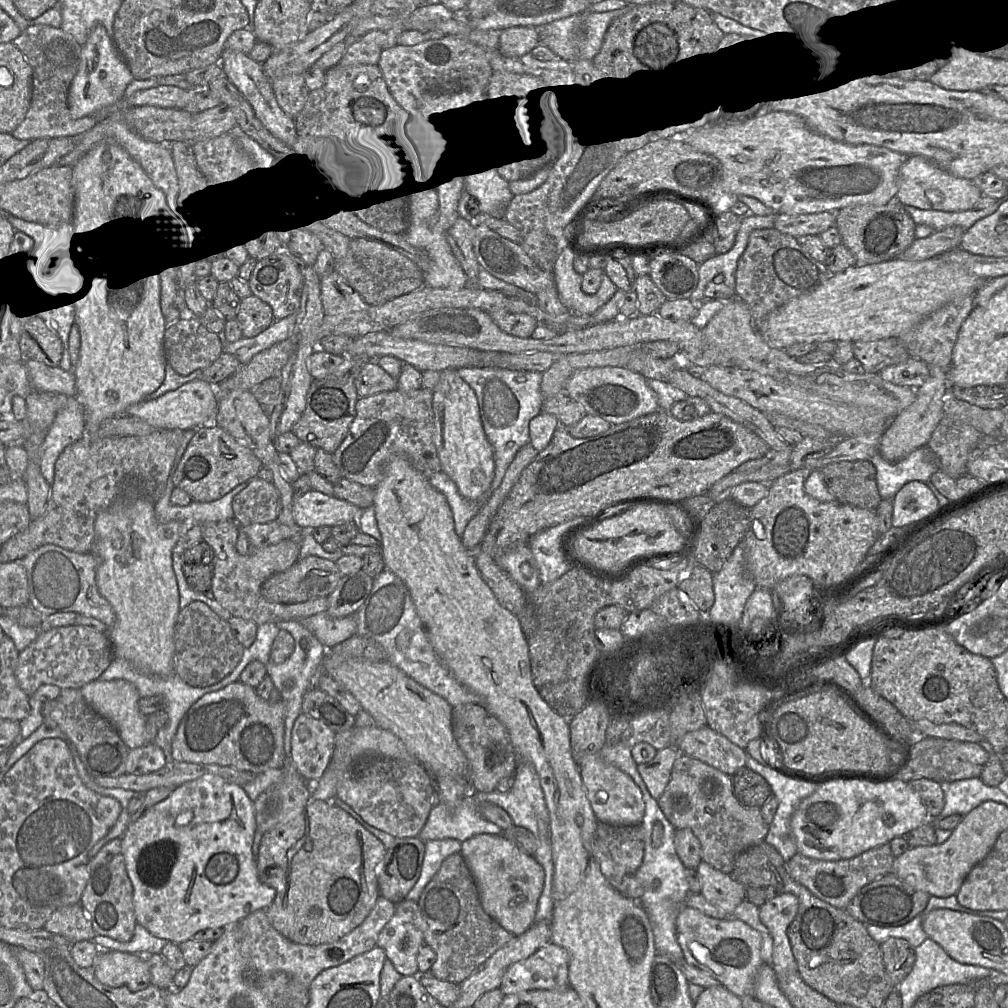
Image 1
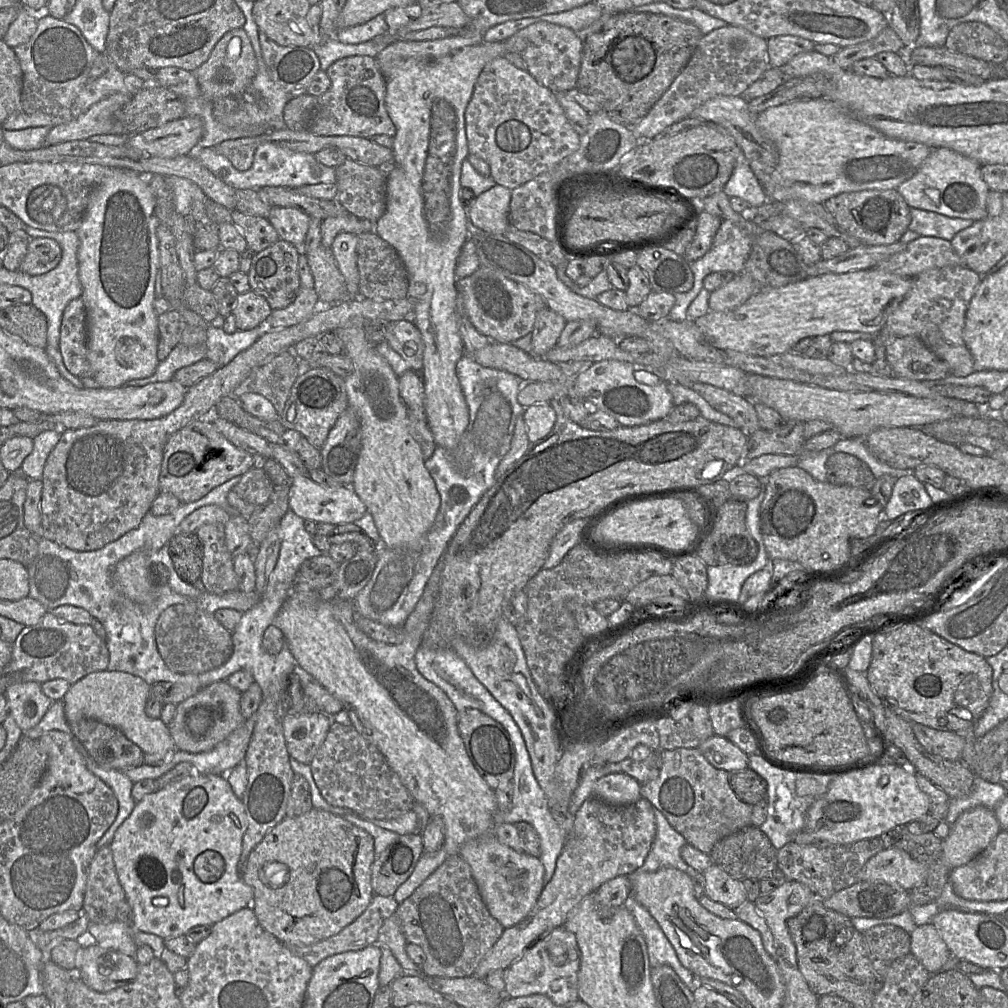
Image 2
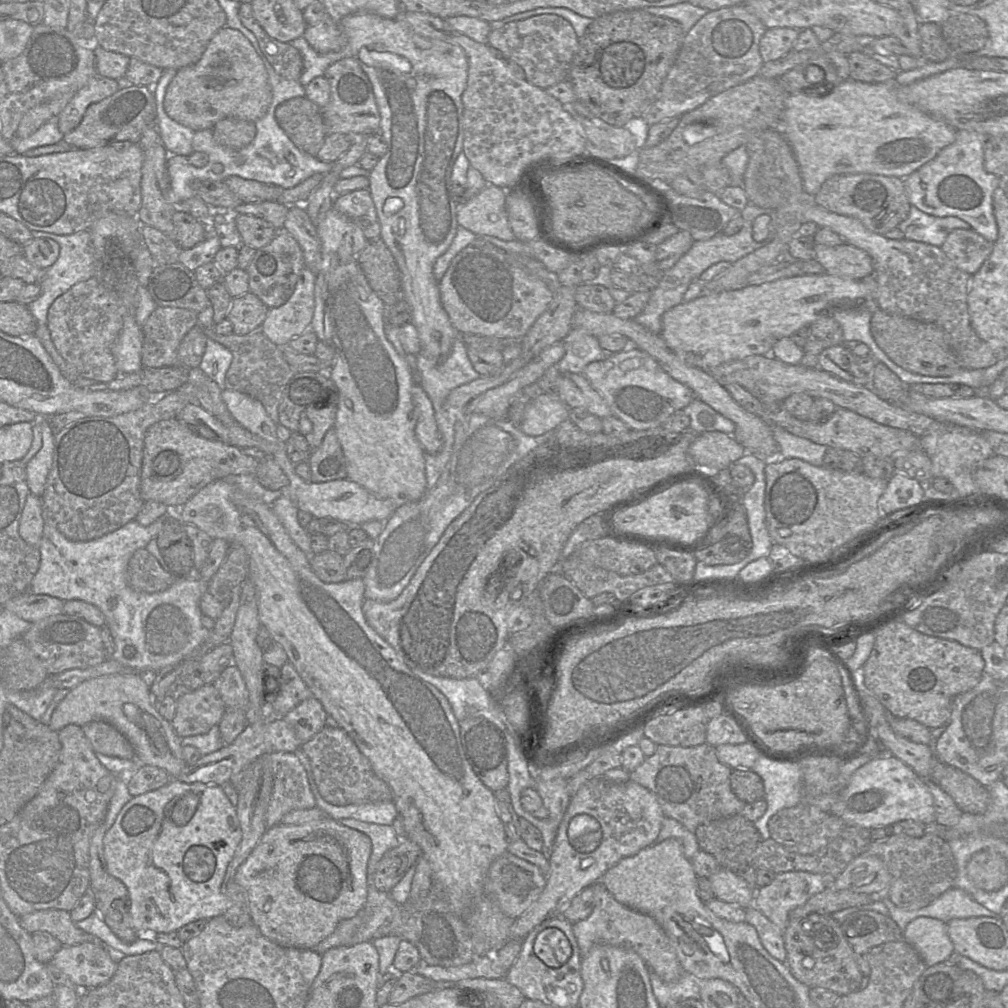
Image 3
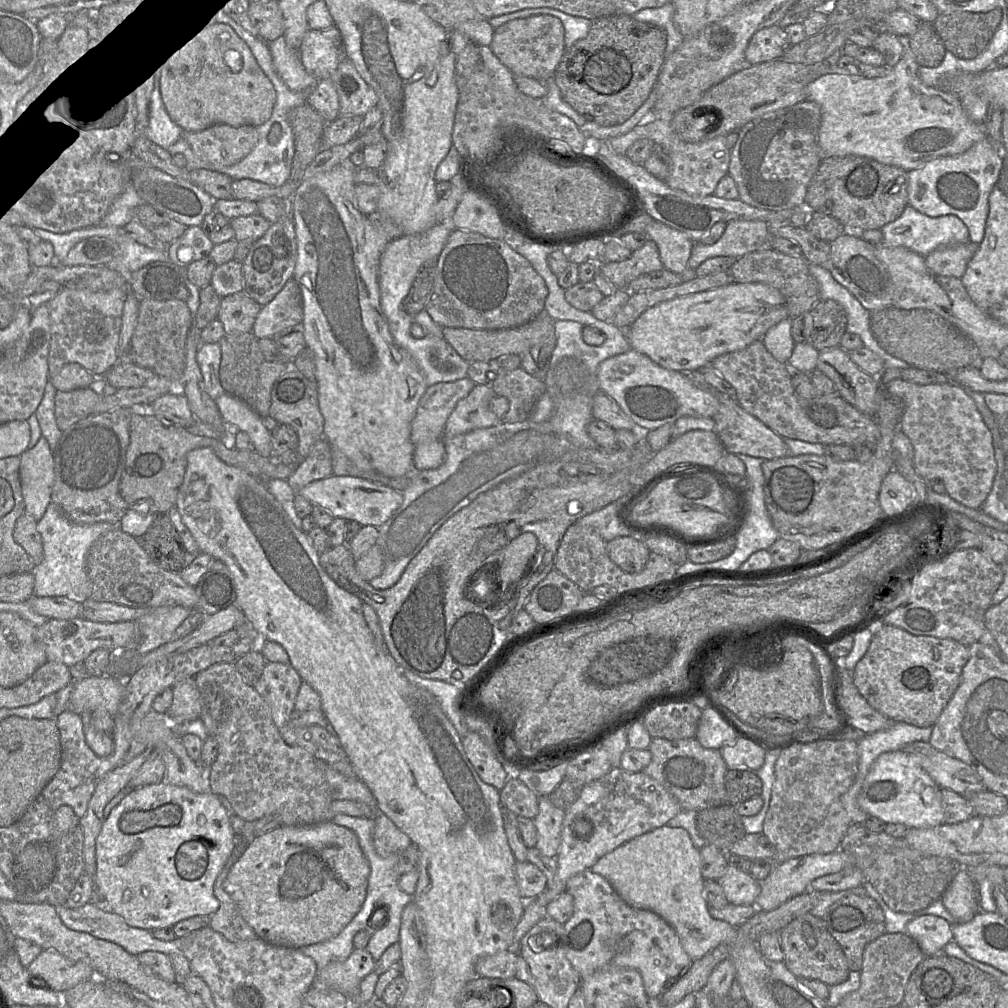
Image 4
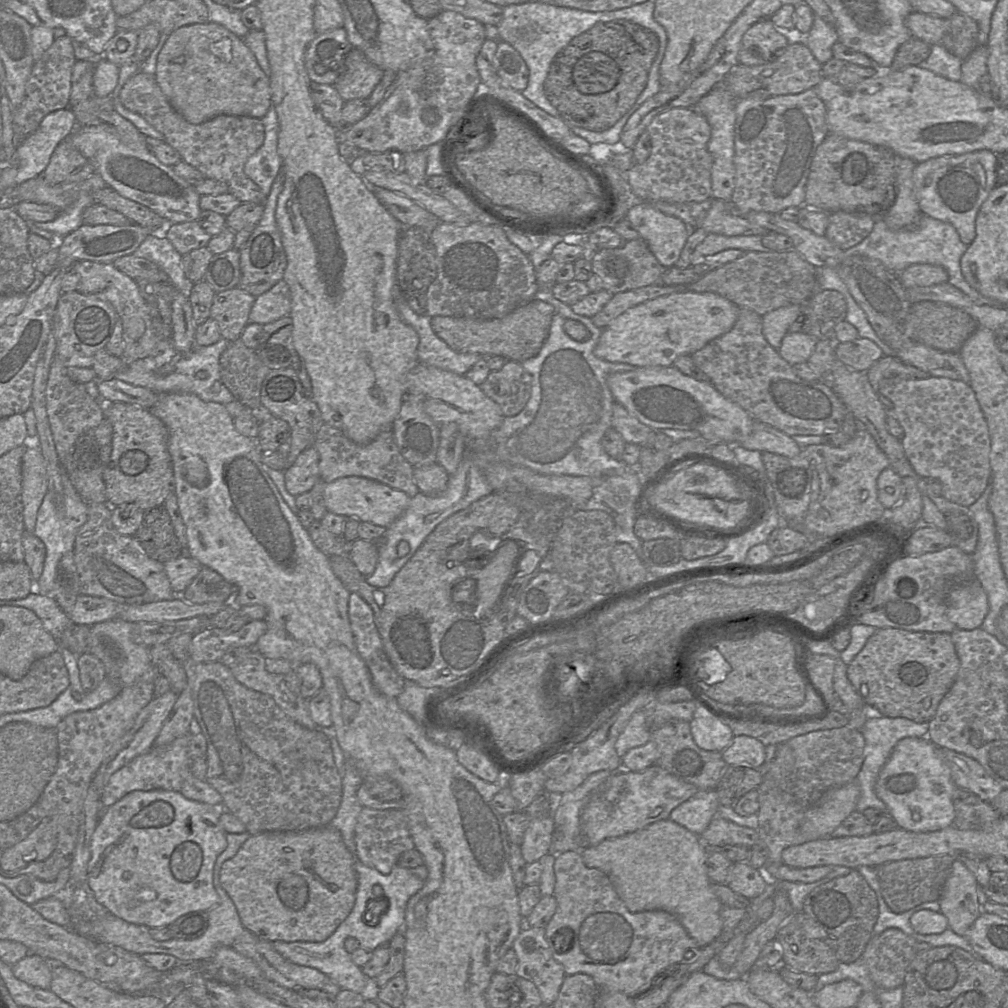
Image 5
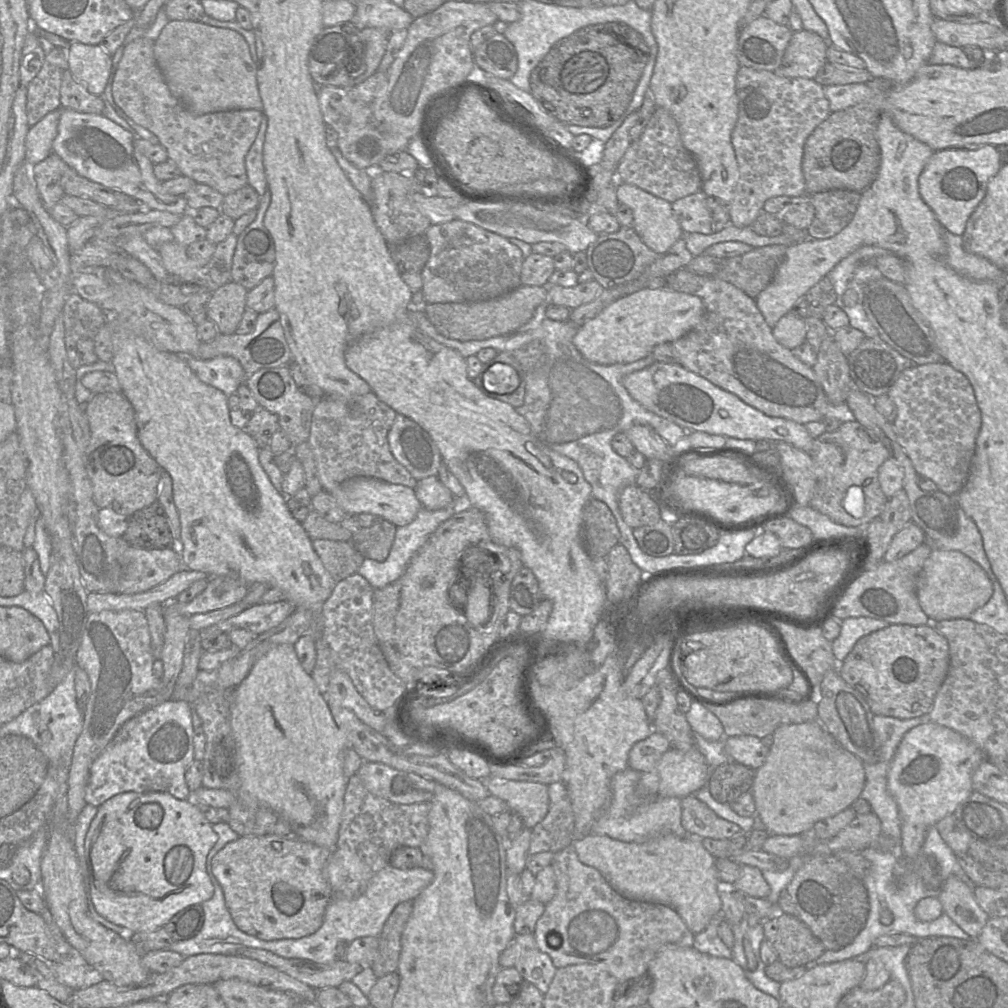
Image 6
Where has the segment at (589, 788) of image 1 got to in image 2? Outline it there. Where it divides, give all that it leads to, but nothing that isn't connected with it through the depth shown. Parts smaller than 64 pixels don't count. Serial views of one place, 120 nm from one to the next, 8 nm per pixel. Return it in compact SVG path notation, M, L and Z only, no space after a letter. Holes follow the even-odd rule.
M611 773L599 778L594 785L593 796L611 805L629 805L641 796L641 784L625 773Z

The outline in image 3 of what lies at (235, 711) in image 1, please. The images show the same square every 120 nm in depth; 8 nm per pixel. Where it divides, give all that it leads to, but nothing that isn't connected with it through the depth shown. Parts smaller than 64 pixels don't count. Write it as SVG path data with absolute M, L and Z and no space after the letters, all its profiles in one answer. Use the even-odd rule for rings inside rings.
M205 685L176 697L176 712L171 721L180 738L204 734L218 726L226 706L218 690Z

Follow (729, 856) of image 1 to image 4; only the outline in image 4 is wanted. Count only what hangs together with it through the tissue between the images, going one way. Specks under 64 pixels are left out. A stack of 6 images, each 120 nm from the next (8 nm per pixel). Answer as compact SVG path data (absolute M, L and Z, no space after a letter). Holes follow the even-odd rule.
M652 738L649 749L652 754L651 762L642 772L662 785L678 801L682 810L701 811L706 808L728 804L725 788L725 775L728 767L720 750L704 748L696 738L682 740Z

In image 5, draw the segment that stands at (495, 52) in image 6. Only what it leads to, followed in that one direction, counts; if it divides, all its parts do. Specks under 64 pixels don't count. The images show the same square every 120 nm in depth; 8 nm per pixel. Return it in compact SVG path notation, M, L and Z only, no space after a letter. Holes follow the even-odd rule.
M498 40L494 67L499 77L509 87L520 92L527 87L529 81L527 64L509 43Z

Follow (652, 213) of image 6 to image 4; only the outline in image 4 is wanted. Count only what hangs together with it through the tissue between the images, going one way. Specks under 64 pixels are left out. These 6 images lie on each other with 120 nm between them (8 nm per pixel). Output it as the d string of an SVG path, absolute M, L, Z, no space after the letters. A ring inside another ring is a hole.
M655 219L647 225L645 235L656 243L664 268L683 275L687 269L694 242L686 234Z

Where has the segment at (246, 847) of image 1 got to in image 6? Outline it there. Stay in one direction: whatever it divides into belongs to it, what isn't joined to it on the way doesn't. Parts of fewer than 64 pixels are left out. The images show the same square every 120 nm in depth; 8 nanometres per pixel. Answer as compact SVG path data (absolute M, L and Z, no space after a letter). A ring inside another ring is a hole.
M123 792L117 794L98 807L85 837L85 858L89 875L89 891L92 904L98 914L108 921L123 927L127 933L152 932L162 928L175 914L190 905L201 905L214 893L213 885L206 871L209 851L218 840L212 824L200 810L189 801L179 800L166 792Z

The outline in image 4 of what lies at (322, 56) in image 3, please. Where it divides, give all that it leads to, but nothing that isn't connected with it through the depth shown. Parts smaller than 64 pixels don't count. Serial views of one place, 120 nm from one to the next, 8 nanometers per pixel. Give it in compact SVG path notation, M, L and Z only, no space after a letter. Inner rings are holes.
M283 35L267 45L275 71L291 90L307 92L316 85L318 79L305 69L300 50L290 47Z

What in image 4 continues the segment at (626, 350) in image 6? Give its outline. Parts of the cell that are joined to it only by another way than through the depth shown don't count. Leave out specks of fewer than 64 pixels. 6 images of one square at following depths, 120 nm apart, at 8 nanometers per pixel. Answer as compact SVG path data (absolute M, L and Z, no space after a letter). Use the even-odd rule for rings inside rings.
M733 283L661 302L643 312L628 328L630 348L646 355L659 366L678 372L708 367L717 357L745 349L780 321L787 319L785 298L779 290L764 283Z

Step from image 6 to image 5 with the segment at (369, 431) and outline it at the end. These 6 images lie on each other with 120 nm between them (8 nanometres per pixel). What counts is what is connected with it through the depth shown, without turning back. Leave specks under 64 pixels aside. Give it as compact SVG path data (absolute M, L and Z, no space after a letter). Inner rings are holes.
M324 422L317 433L313 447L319 453L319 471L321 480L325 483L343 477L360 476L401 490L409 497L414 497L420 492L414 481L414 467L401 455L392 429L381 432L367 444L358 444L346 437L340 429Z

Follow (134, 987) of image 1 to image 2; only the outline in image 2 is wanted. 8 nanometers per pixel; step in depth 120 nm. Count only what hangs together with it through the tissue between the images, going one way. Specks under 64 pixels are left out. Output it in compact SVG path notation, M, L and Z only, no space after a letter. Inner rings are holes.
M97 944L80 948L76 956L76 974L98 992L109 992L134 980L138 965L135 958Z

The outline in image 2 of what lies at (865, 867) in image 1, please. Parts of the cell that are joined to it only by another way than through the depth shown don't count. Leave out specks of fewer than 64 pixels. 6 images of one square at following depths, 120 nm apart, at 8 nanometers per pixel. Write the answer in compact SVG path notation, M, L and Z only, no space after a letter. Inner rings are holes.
M879 837L856 841L851 844L815 842L801 845L788 842L777 851L778 867L784 879L794 880L806 885L820 900L861 881L861 872L873 856L884 849Z

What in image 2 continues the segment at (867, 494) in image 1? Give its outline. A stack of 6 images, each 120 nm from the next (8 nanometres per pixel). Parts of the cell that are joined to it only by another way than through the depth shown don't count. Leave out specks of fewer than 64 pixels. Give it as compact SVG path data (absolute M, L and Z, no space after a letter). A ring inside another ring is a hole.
M834 452L826 461L827 481L837 486L852 486L871 490L876 478L866 463L857 457Z

